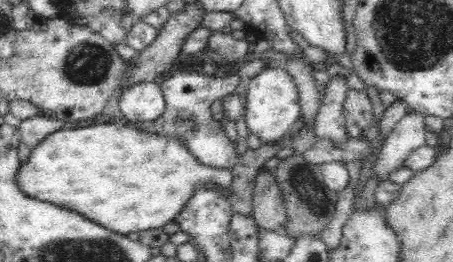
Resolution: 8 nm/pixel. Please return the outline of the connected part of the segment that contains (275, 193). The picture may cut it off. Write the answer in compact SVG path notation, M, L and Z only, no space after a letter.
M262 169L255 180L252 215L265 230L283 231L287 209L272 171Z

